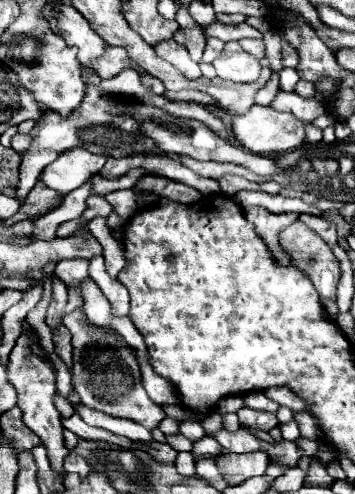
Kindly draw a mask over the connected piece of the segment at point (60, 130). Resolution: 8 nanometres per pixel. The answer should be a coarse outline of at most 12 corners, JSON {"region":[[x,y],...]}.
{"region":[[88,86],[68,118],[46,110],[22,154],[16,196],[44,166],[84,146],[104,156],[160,154],[140,120],[110,114],[116,96]]}

